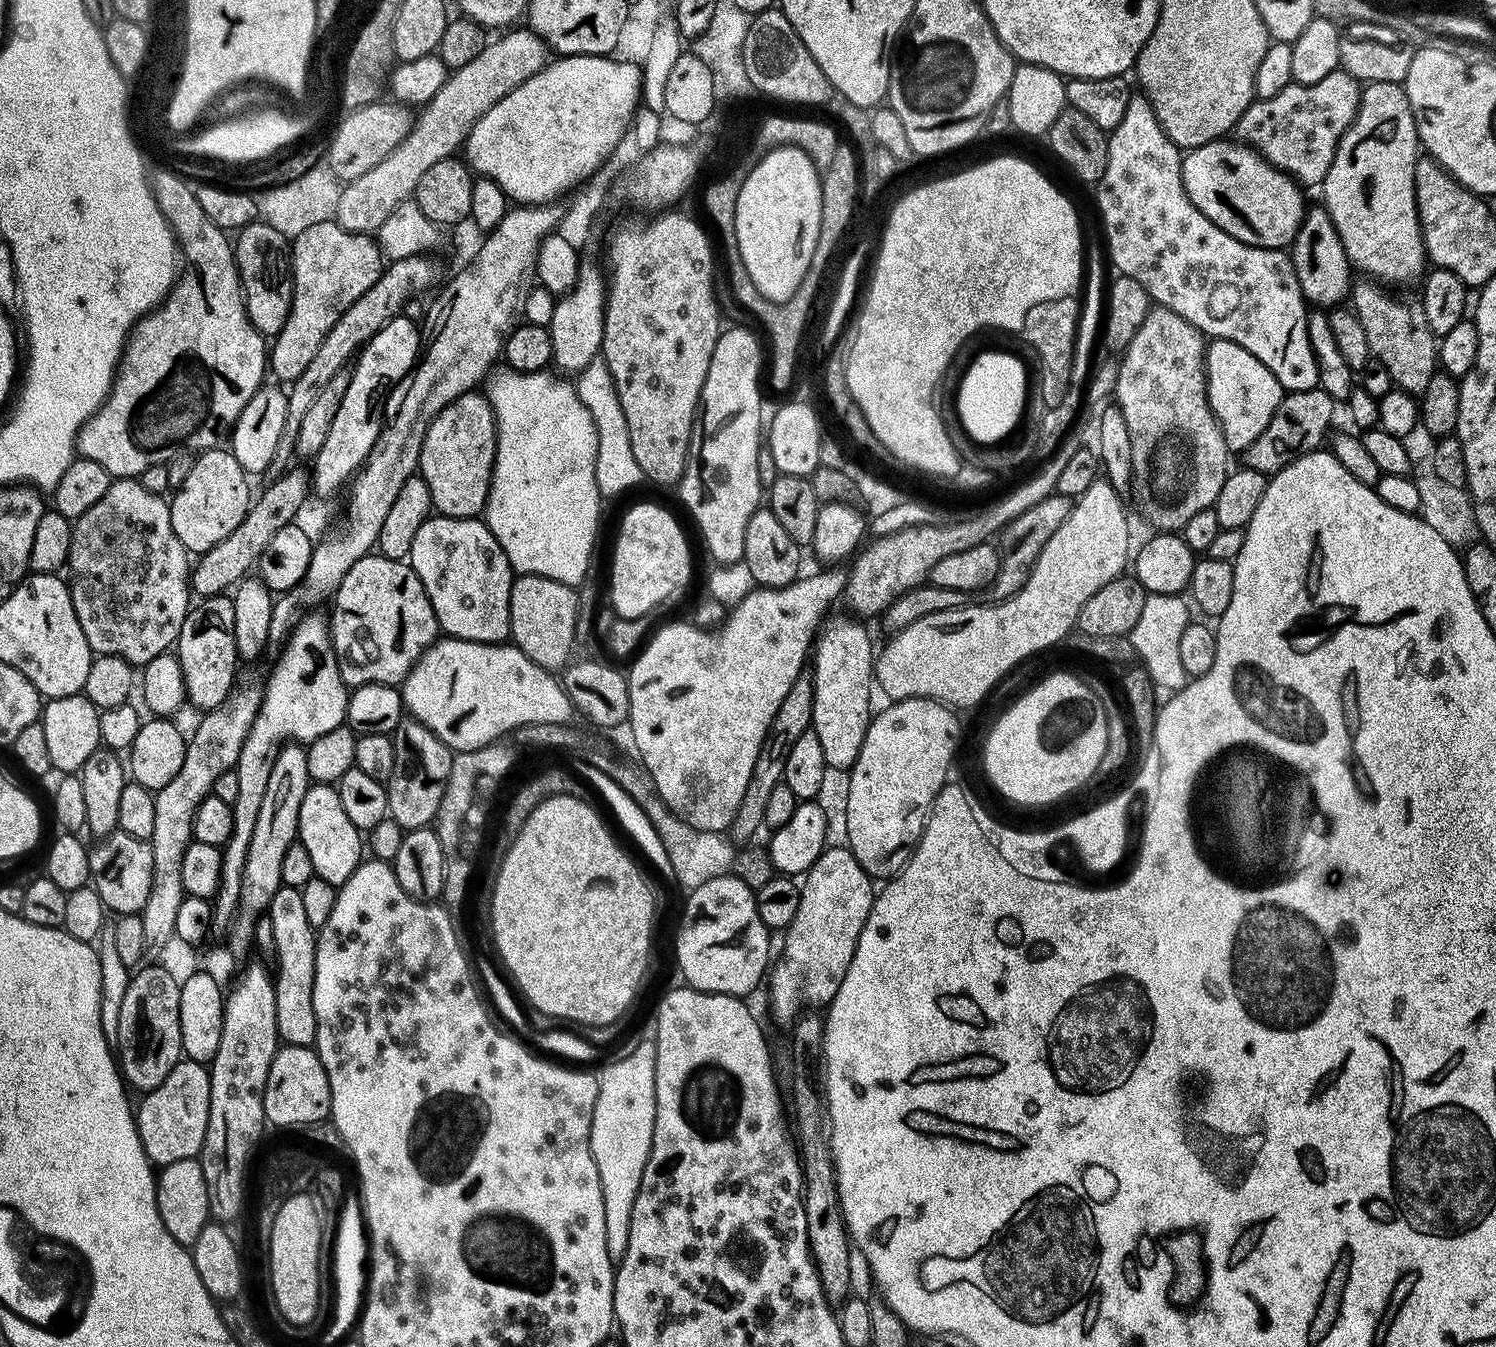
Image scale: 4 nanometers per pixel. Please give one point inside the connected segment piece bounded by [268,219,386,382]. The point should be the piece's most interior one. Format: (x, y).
(331, 268)

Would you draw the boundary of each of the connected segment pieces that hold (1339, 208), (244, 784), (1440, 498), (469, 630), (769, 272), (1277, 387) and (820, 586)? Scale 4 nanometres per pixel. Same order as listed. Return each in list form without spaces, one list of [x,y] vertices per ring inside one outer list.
[[[1390,82],[1365,85],[1361,91],[1359,112],[1339,140],[1334,162],[1320,185],[1320,191],[1324,196],[1323,207],[1338,230],[1349,263],[1359,273],[1384,284],[1418,280],[1426,270],[1424,239],[1415,202],[1415,164],[1419,154],[1416,123],[1403,85]]]
[[[312,610],[301,615],[296,626],[289,634],[286,643],[279,649],[280,657],[276,665],[266,676],[264,685],[264,701],[260,712],[254,718],[250,734],[242,746],[242,754],[238,758],[235,771],[238,776],[238,796],[232,803],[234,814],[234,830],[223,846],[221,858],[221,878],[212,904],[213,929],[227,929],[236,915],[242,894],[242,870],[246,870],[246,853],[250,850],[250,837],[254,834],[254,826],[258,823],[258,809],[262,806],[262,794],[266,794],[266,778],[270,778],[272,761],[279,754],[281,747],[289,742],[311,742],[322,734],[330,734],[330,730],[341,727],[345,723],[347,702],[350,689],[345,684],[340,667],[336,661],[336,652],[332,648],[332,634],[327,619],[319,616],[319,611]]]
[[[1418,423],[1402,439],[1407,457],[1410,459],[1412,479],[1418,488],[1421,519],[1433,526],[1434,530],[1452,547],[1464,548],[1475,543],[1479,537],[1479,528],[1474,514],[1472,497],[1469,496],[1465,487],[1447,485],[1434,471],[1437,437],[1430,434],[1430,430],[1427,430],[1426,426]]]
[[[439,514],[429,516],[414,537],[410,563],[430,598],[430,606],[434,606],[440,632],[445,637],[483,644],[503,644],[511,637],[510,596],[514,569],[483,519],[467,520]]]
[[[787,146],[773,149],[753,163],[748,177],[742,182],[734,201],[734,238],[738,242],[738,254],[746,266],[746,274],[750,274],[750,282],[754,282],[765,301],[780,304],[798,290],[812,261],[822,222],[822,190],[821,173],[802,149]]]
[[[1213,339],[1207,345],[1204,354],[1204,373],[1206,374],[1206,386],[1208,387],[1208,404],[1212,413],[1216,415],[1216,421],[1220,423],[1220,429],[1224,435],[1224,441],[1229,453],[1242,454],[1270,426],[1270,418],[1274,418],[1274,410],[1284,401],[1286,395],[1283,386],[1270,374],[1250,350],[1242,350],[1229,340]]]
[[[840,566],[829,568],[832,568],[829,572],[828,569],[821,570],[814,578],[809,580],[796,579],[788,585],[782,585],[781,588],[756,586],[752,592],[746,594],[741,601],[734,605],[715,630],[705,630],[692,622],[689,622],[689,624],[668,624],[665,628],[658,629],[657,632],[655,629],[651,633],[650,639],[639,649],[638,655],[631,661],[631,663],[633,662],[632,669],[627,669],[626,672],[628,682],[627,723],[632,724],[632,740],[636,743],[637,754],[640,755],[636,756],[639,763],[649,772],[654,780],[654,786],[657,787],[658,794],[672,813],[678,819],[685,820],[690,826],[696,827],[698,830],[721,834],[729,831],[732,819],[742,802],[744,793],[746,793],[747,782],[750,781],[755,759],[758,758],[759,750],[763,746],[763,740],[766,738],[767,732],[770,730],[771,722],[774,720],[779,706],[782,705],[782,700],[789,693],[790,686],[793,686],[794,680],[805,671],[806,661],[809,659],[810,649],[814,644],[814,637],[821,627],[820,619],[823,618],[824,611],[836,599],[837,601],[841,599],[844,588],[847,586],[848,572]]]

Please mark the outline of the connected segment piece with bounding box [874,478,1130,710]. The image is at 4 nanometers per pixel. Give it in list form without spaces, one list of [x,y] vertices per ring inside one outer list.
[[[1098,478],[1090,486],[1090,490],[1086,490],[1078,497],[1072,505],[1072,512],[1066,518],[1066,522],[1062,522],[1062,526],[1058,526],[1058,530],[1054,530],[1054,538],[1050,538],[1050,542],[1046,542],[1046,546],[1042,550],[1042,554],[1036,560],[1036,565],[1032,568],[1032,573],[1028,581],[1022,586],[1022,590],[1018,590],[1018,594],[1014,594],[1008,600],[999,602],[983,602],[984,604],[976,604],[965,606],[963,608],[955,608],[954,610],[946,610],[938,614],[930,614],[918,618],[918,622],[914,622],[910,626],[906,626],[901,632],[895,633],[891,637],[892,640],[884,649],[879,649],[878,655],[874,660],[874,680],[886,695],[892,696],[893,701],[910,700],[913,698],[923,698],[926,700],[934,700],[945,706],[951,706],[953,709],[964,708],[971,710],[974,702],[982,695],[984,688],[988,688],[988,684],[992,684],[992,680],[996,680],[996,676],[1000,676],[1000,672],[1004,672],[1004,668],[1017,666],[1027,656],[1032,656],[1035,652],[1040,652],[1043,648],[1048,648],[1051,644],[1060,644],[1065,636],[1076,628],[1076,619],[1082,610],[1082,606],[1086,606],[1086,602],[1094,594],[1098,594],[1098,590],[1102,590],[1102,586],[1106,586],[1106,582],[1116,579],[1125,571],[1124,563],[1129,563],[1130,552],[1128,556],[1128,516],[1124,513],[1124,504],[1121,493],[1115,492],[1108,483],[1107,479]]]

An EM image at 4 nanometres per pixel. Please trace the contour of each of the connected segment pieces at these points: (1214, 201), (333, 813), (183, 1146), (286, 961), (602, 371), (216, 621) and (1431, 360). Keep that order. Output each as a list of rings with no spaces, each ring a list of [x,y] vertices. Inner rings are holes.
[[[1221,138],[1191,149],[1181,159],[1181,164],[1183,188],[1187,197],[1219,229],[1252,247],[1281,250],[1291,247],[1308,209],[1302,196],[1303,189],[1291,176],[1273,167],[1257,150]]]
[[[313,783],[306,798],[302,798],[298,843],[306,846],[306,851],[310,853],[316,875],[337,886],[344,884],[346,878],[350,878],[350,874],[354,874],[354,870],[362,863],[362,833],[354,826],[354,822],[350,822],[350,817],[342,807],[342,798],[338,798],[333,785]]]
[[[180,1059],[166,1080],[149,1091],[135,1109],[136,1129],[145,1154],[153,1165],[165,1166],[182,1159],[199,1157],[210,1114],[209,1069],[196,1060]]]
[[[282,886],[277,890],[274,898],[270,898],[266,920],[272,923],[272,948],[276,951],[274,1014],[278,1022],[278,1034],[284,1044],[311,1048],[316,1042],[314,970],[318,932],[310,926],[310,922],[306,922],[300,889]]]
[[[603,359],[592,360],[590,366],[586,366],[578,373],[574,383],[582,406],[586,406],[586,410],[590,410],[590,418],[594,418],[594,426],[598,434],[595,482],[600,494],[608,498],[638,483],[642,484],[644,475],[634,459],[634,450],[630,450],[630,430],[626,430],[626,414],[622,414],[614,378],[610,378],[610,370],[605,366]]]
[[[231,595],[205,596],[189,607],[182,630],[174,645],[185,684],[187,703],[199,710],[217,708],[234,686],[238,675],[238,657],[234,642],[234,602]]]
[[[1357,279],[1352,285],[1350,307],[1356,313],[1358,322],[1362,322],[1362,330],[1366,330],[1366,342],[1372,351],[1372,359],[1382,362],[1382,366],[1386,366],[1395,387],[1418,398],[1426,390],[1430,378],[1438,371],[1438,338],[1432,333],[1426,322],[1426,314],[1422,310],[1419,299],[1399,300],[1398,297],[1391,296],[1387,290],[1389,290],[1387,287],[1373,282],[1371,279]]]

